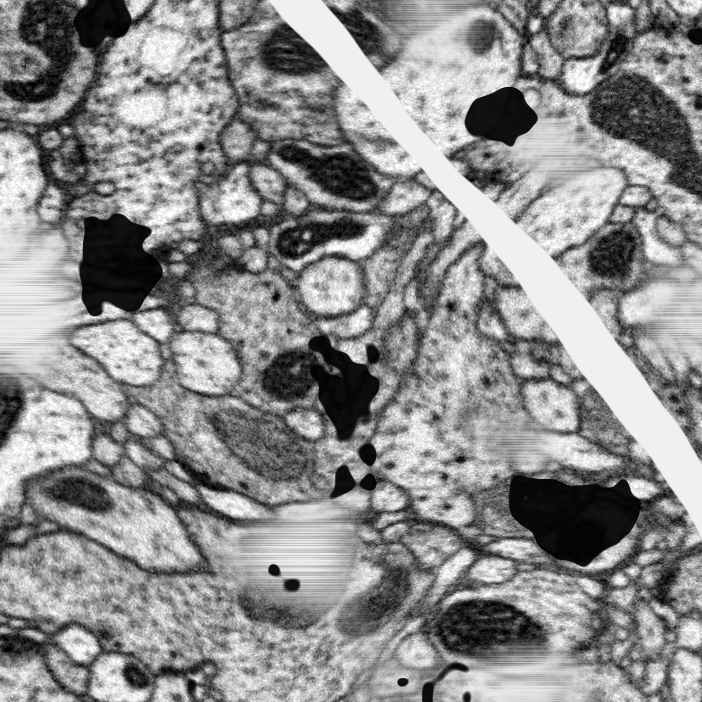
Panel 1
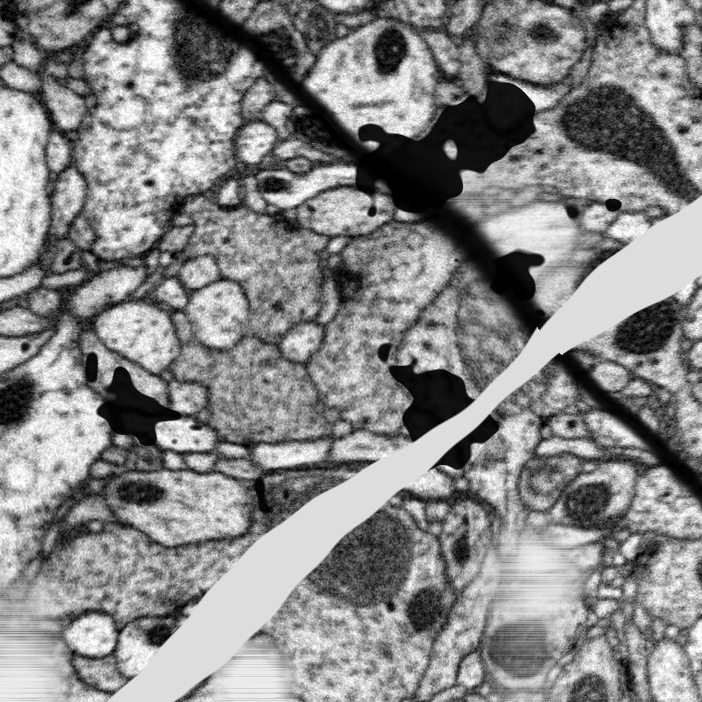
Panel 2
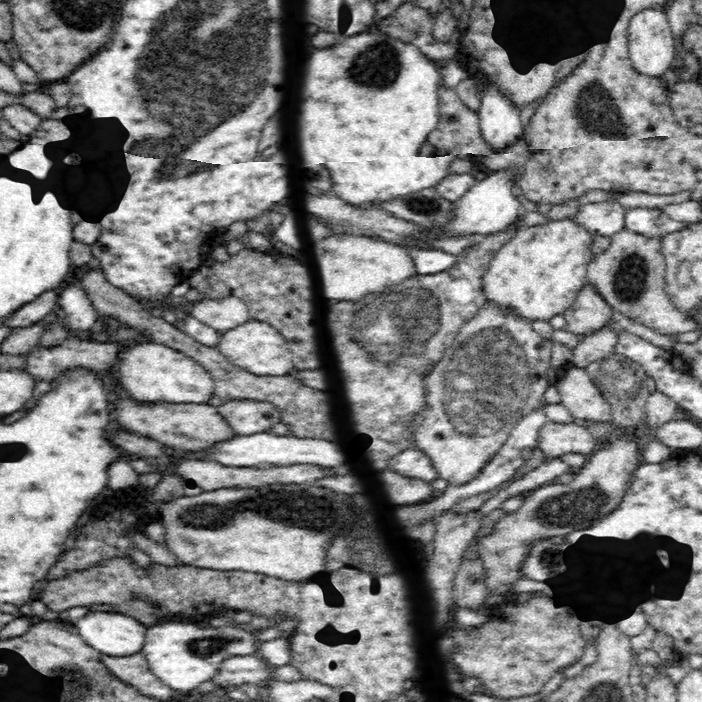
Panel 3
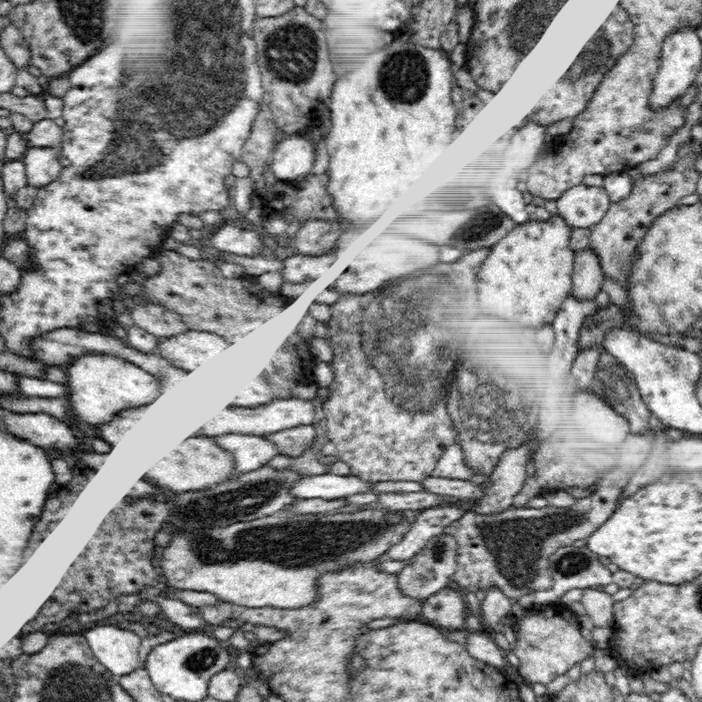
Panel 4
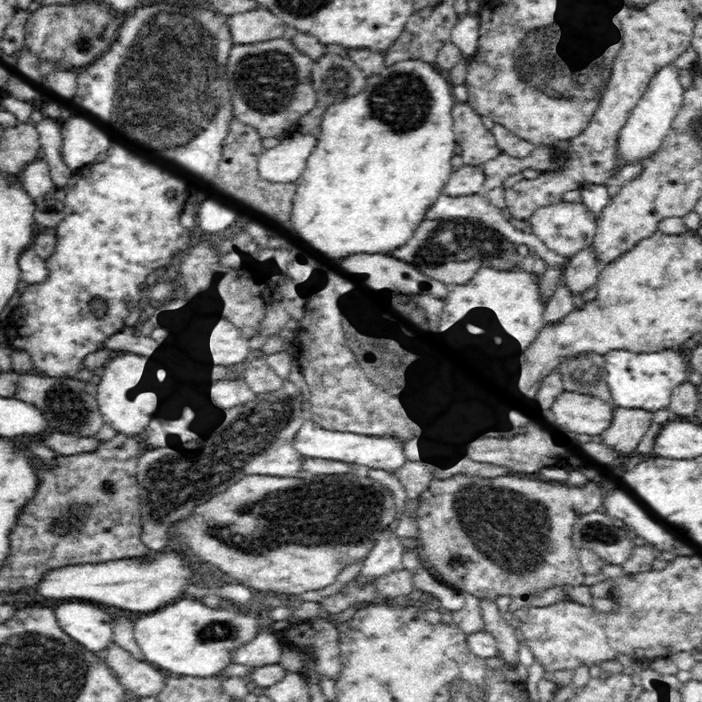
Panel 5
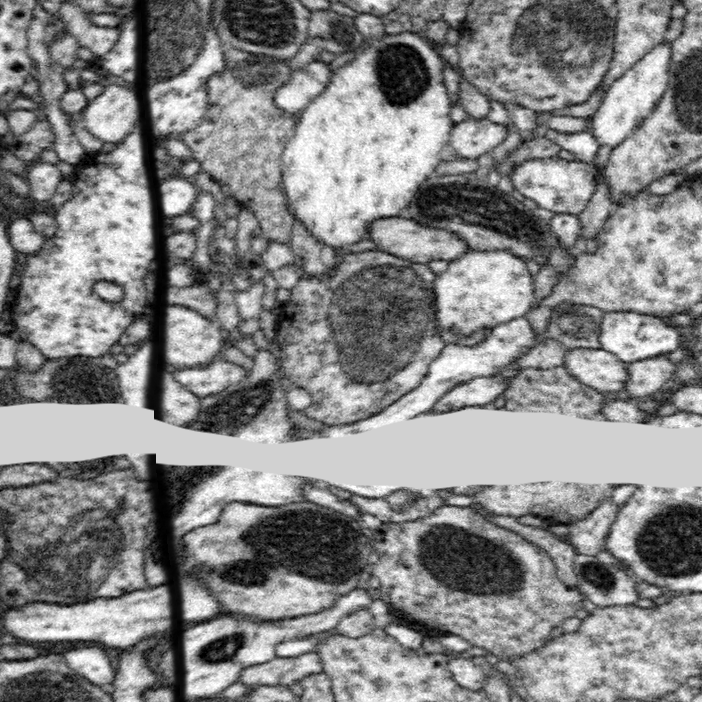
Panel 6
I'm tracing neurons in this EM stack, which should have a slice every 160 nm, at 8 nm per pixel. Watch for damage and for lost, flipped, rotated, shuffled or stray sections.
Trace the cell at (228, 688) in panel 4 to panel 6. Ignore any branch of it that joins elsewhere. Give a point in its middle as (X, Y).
(285, 671)

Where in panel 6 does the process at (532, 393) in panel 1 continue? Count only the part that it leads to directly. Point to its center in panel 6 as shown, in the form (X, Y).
(596, 368)

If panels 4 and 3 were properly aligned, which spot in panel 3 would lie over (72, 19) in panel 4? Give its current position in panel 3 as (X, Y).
(69, 12)

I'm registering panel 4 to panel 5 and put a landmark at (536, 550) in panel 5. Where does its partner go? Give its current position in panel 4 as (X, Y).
(535, 569)

